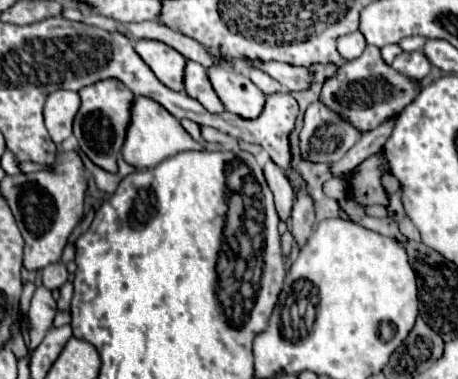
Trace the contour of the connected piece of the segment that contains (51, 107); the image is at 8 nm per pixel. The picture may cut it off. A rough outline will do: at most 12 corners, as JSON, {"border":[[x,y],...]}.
{"border":[[56,90],[46,98],[44,124],[54,144],[72,134],[80,96]]}

